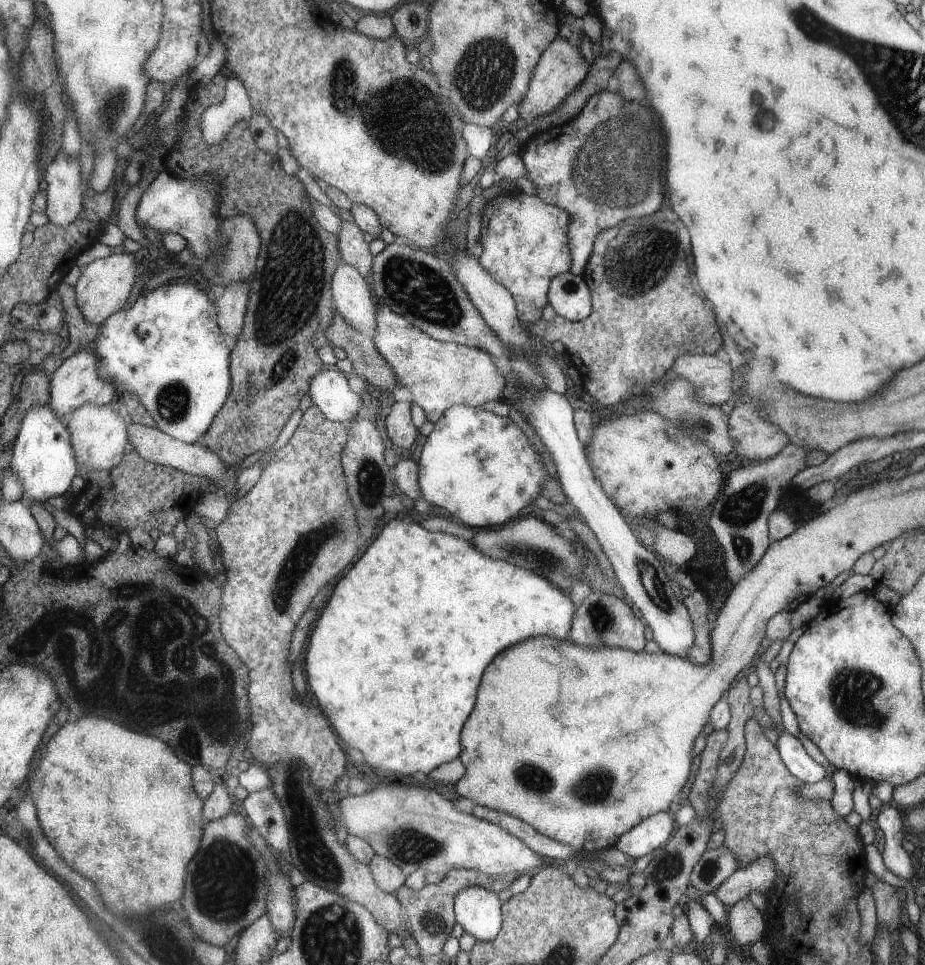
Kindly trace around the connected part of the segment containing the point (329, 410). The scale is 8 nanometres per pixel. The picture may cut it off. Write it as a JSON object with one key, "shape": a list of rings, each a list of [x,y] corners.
{"shape":[[[329,367],[322,369],[312,376],[307,392],[313,404],[321,408],[328,419],[346,425],[361,413],[367,413],[368,402],[365,394],[356,394],[350,389],[348,376]]]}

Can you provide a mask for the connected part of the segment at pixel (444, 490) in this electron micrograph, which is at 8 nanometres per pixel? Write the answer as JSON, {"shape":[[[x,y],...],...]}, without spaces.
{"shape":[[[456,405],[436,422],[427,436],[419,464],[419,485],[423,499],[432,506],[448,510],[451,518],[469,527],[502,526],[522,508],[532,504],[547,484],[548,470],[529,436],[510,418],[498,416],[482,407]]]}

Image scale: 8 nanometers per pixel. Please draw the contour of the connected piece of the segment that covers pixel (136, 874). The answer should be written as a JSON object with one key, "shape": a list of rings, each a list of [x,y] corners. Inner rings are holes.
{"shape":[[[84,716],[78,722],[70,722],[66,724],[60,734],[50,742],[50,752],[46,756],[46,760],[42,760],[34,780],[32,780],[32,792],[40,810],[40,820],[42,820],[42,828],[46,830],[48,838],[52,840],[52,844],[58,848],[58,852],[70,862],[70,866],[82,874],[86,874],[90,880],[96,882],[96,886],[106,892],[102,892],[104,900],[108,902],[108,906],[116,912],[122,914],[124,920],[128,918],[138,918],[144,914],[150,914],[158,908],[172,908],[172,904],[176,900],[182,898],[184,894],[184,878],[186,878],[186,866],[188,862],[194,858],[194,854],[198,852],[198,848],[203,837],[204,801],[194,792],[192,788],[192,774],[190,774],[190,766],[180,760],[170,748],[168,744],[164,744],[160,738],[152,738],[152,736],[144,736],[138,732],[132,732],[112,720],[100,720],[96,716]]]}

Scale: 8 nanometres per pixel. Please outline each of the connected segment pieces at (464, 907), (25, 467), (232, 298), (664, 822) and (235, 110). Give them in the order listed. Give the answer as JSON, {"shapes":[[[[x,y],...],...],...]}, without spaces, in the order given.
{"shapes":[[[[472,885],[455,896],[455,919],[478,941],[493,941],[503,928],[503,901],[490,889]]],[[[48,404],[30,411],[23,422],[21,435],[14,444],[10,468],[23,483],[20,500],[24,500],[28,506],[30,502],[37,502],[43,508],[50,509],[48,500],[54,496],[64,496],[72,488],[74,478],[80,475],[69,420],[70,417],[61,417]]],[[[239,281],[223,288],[223,294],[216,300],[216,306],[219,308],[219,323],[224,334],[234,336],[236,339],[240,336],[244,326],[248,297],[249,285],[244,285]]],[[[660,811],[620,836],[615,847],[627,856],[638,859],[666,843],[675,829],[671,811]]],[[[228,78],[225,93],[222,103],[205,108],[201,116],[204,142],[210,145],[222,142],[237,122],[249,124],[254,113],[249,94],[240,79]]]]}

